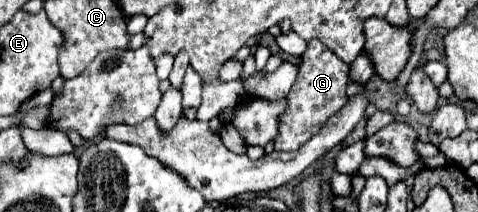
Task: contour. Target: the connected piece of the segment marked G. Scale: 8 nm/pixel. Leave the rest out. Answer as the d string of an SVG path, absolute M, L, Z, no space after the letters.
M318 38L308 42L304 52L304 62L298 72L298 78L288 94L286 110L278 118L278 136L274 140L276 150L288 152L298 150L308 138L318 134L318 130L326 124L326 120L336 114L346 104L346 86L348 86L348 70L350 66L342 62L330 48L326 48Z

